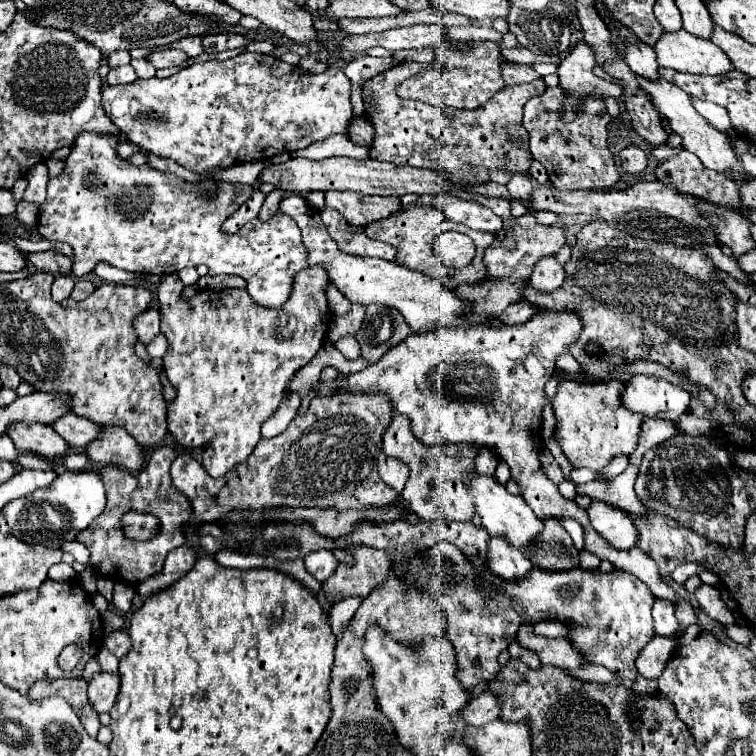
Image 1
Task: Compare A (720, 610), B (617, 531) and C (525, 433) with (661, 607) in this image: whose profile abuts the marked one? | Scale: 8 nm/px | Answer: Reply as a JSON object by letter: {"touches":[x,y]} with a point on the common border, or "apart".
{"A":"apart","B":"apart","C":{"touches":[674,613]}}

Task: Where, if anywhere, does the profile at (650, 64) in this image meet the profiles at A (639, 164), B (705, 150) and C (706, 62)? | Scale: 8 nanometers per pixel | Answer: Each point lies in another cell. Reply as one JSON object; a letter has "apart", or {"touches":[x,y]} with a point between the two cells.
{"A":"apart","B":{"touches":[647,79]},"C":{"touches":[655,56]}}

